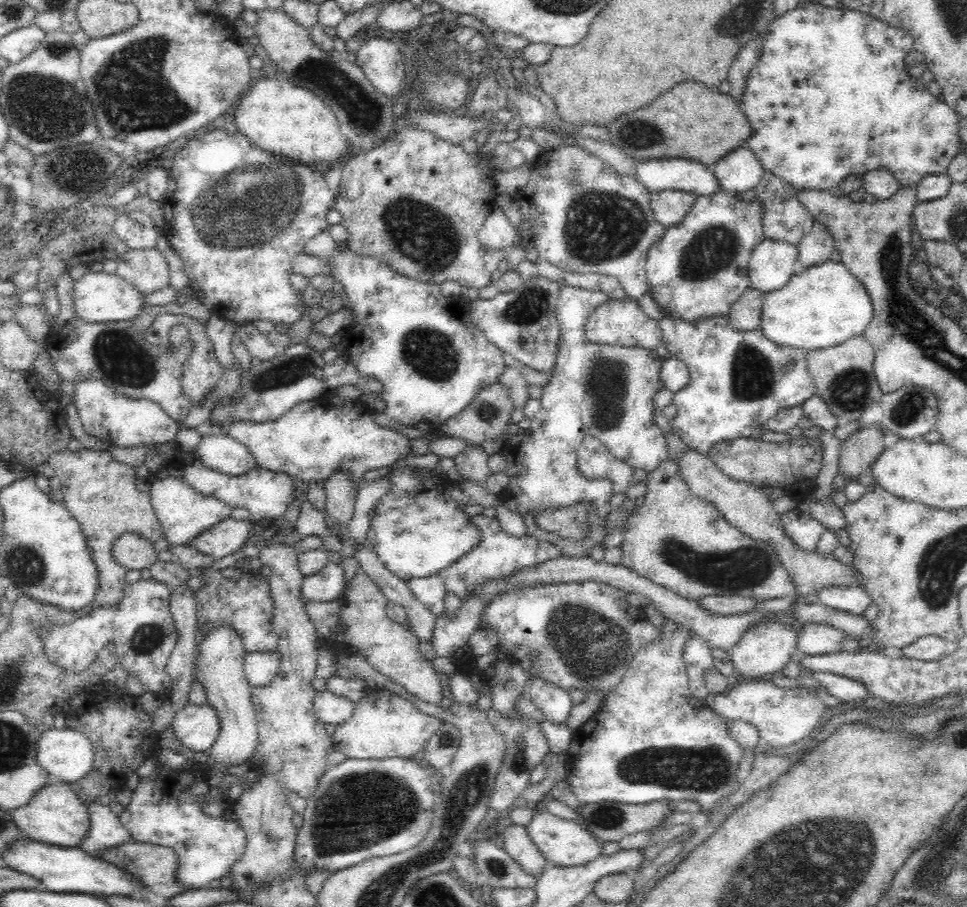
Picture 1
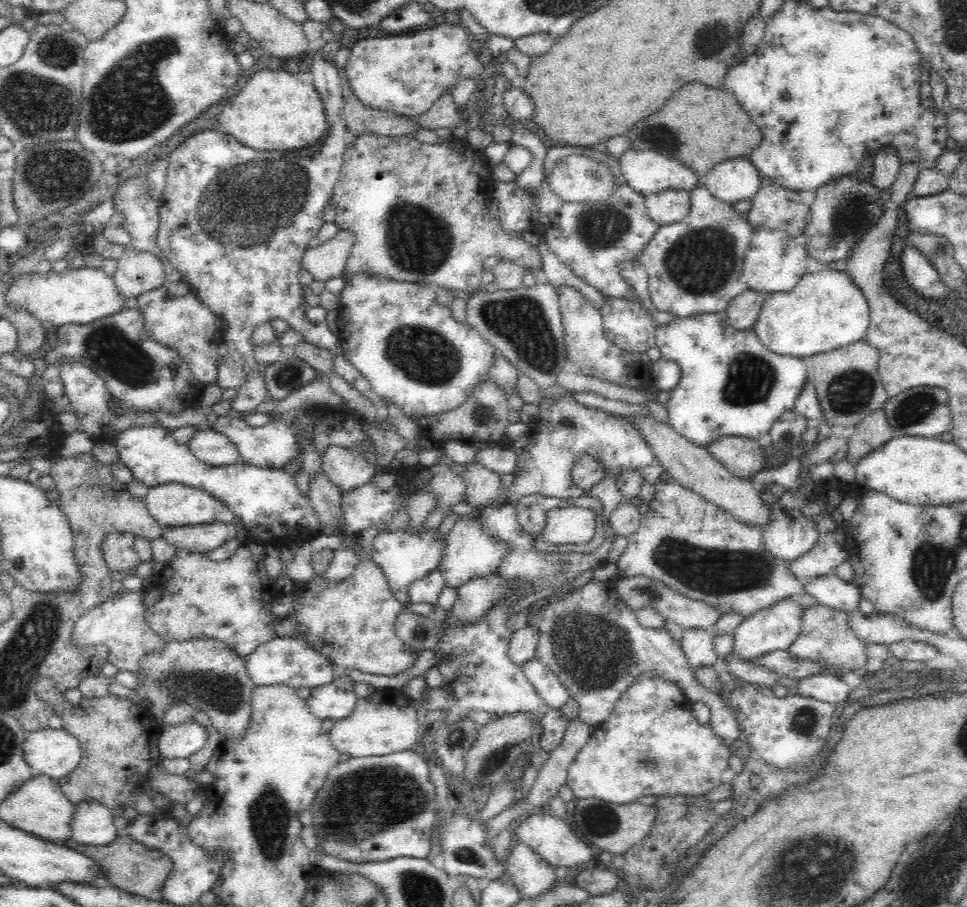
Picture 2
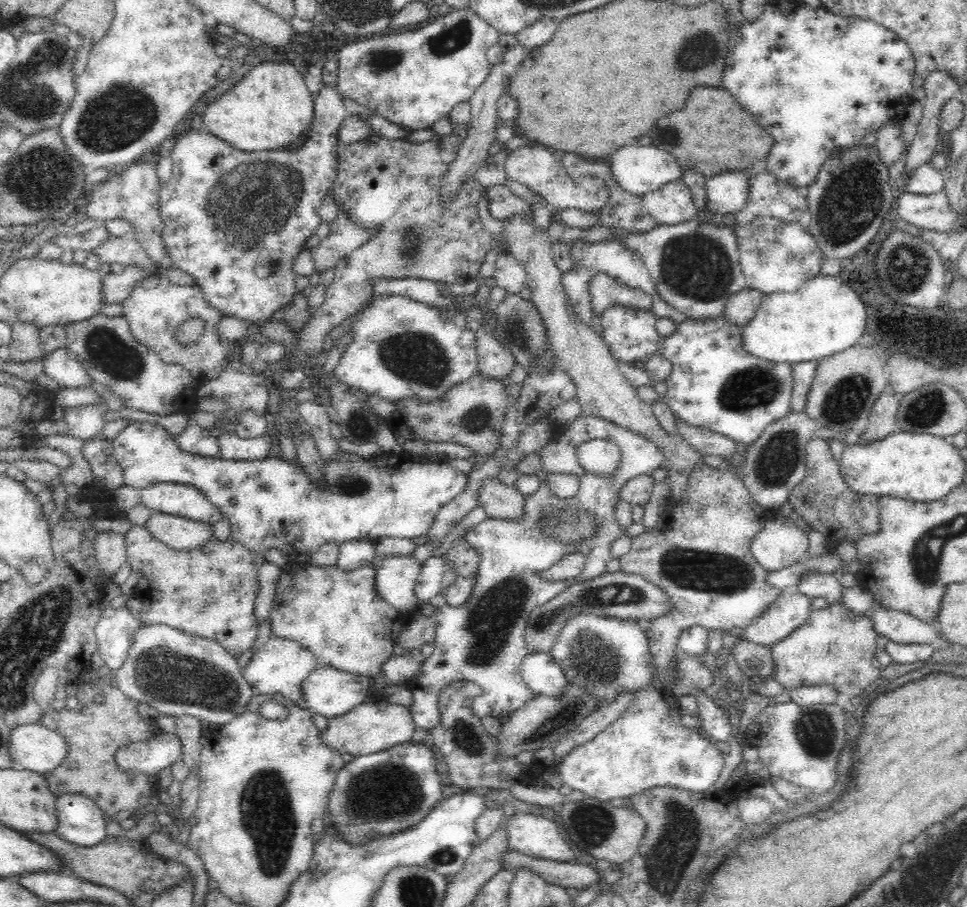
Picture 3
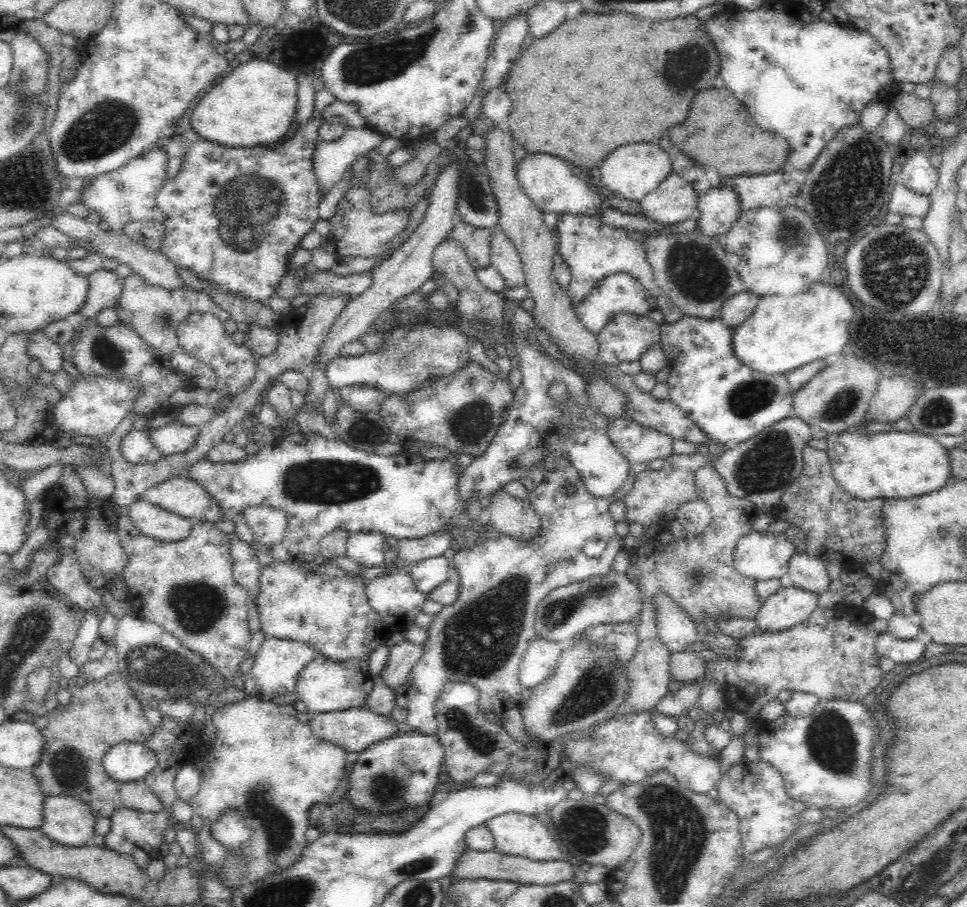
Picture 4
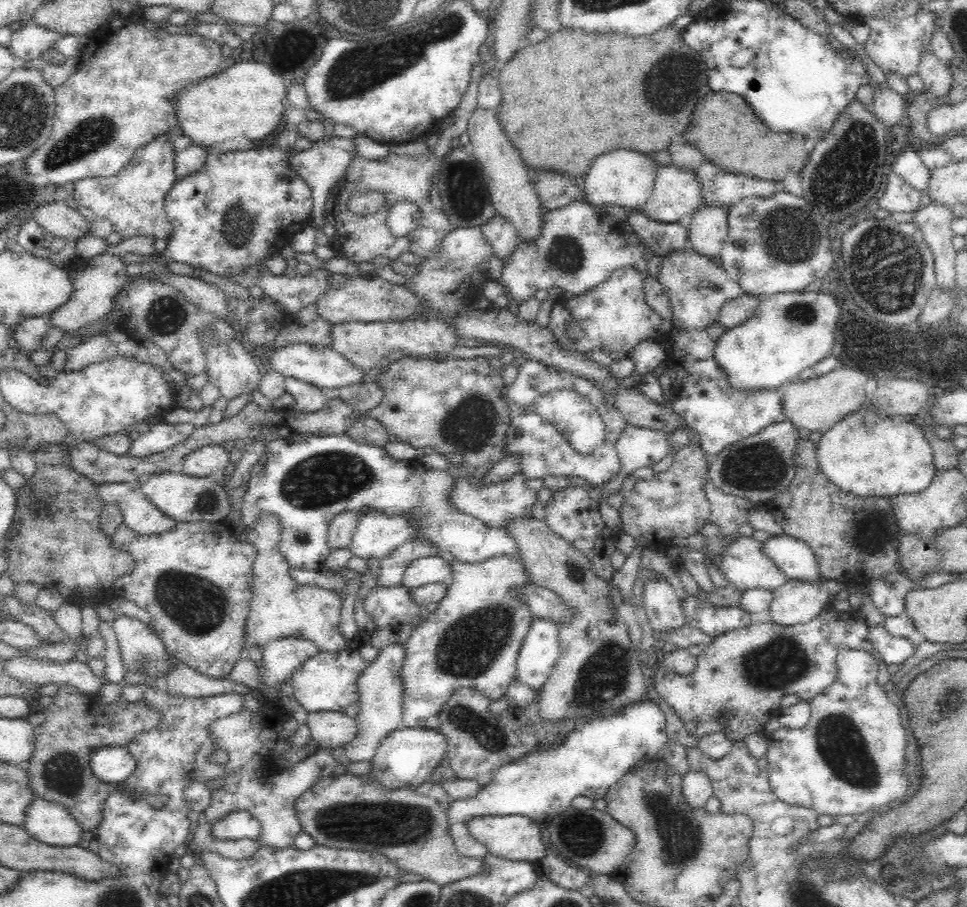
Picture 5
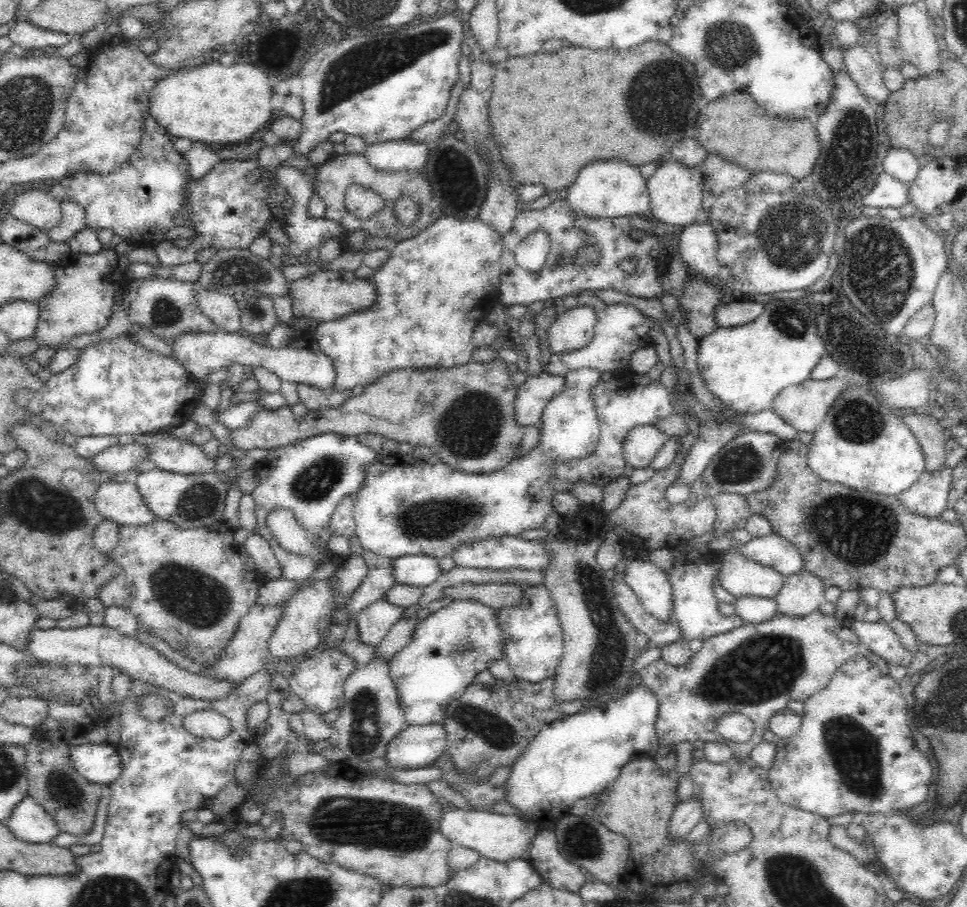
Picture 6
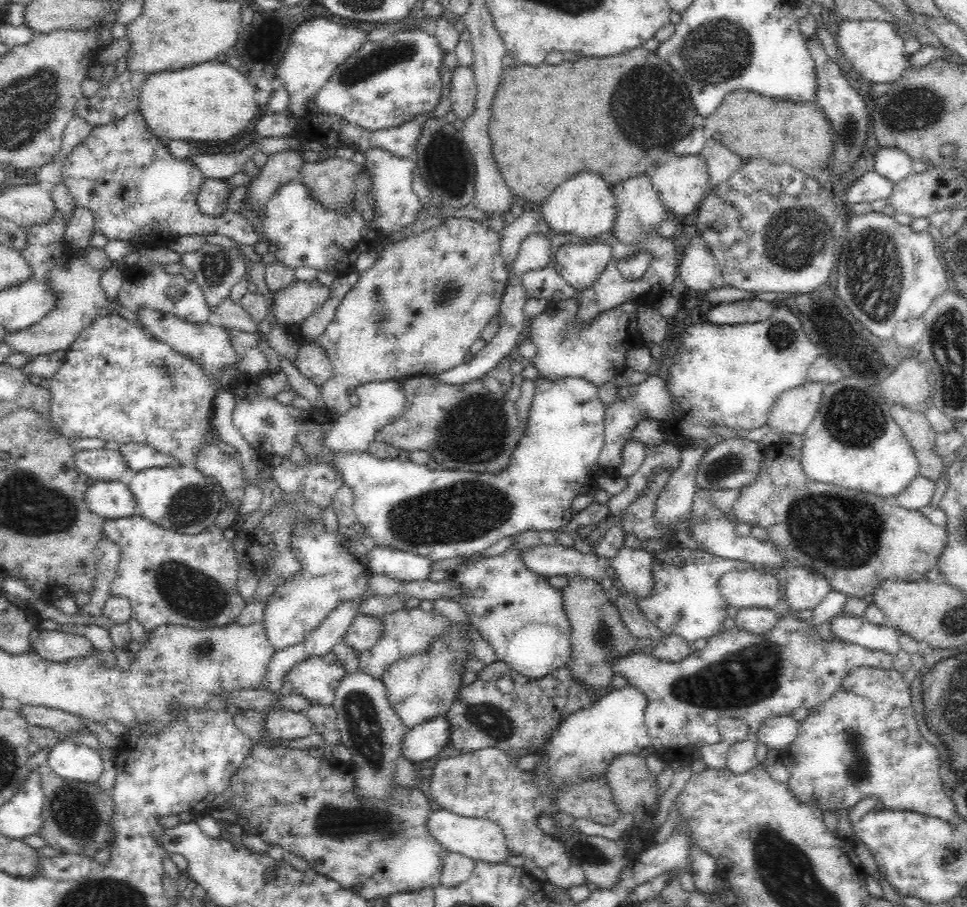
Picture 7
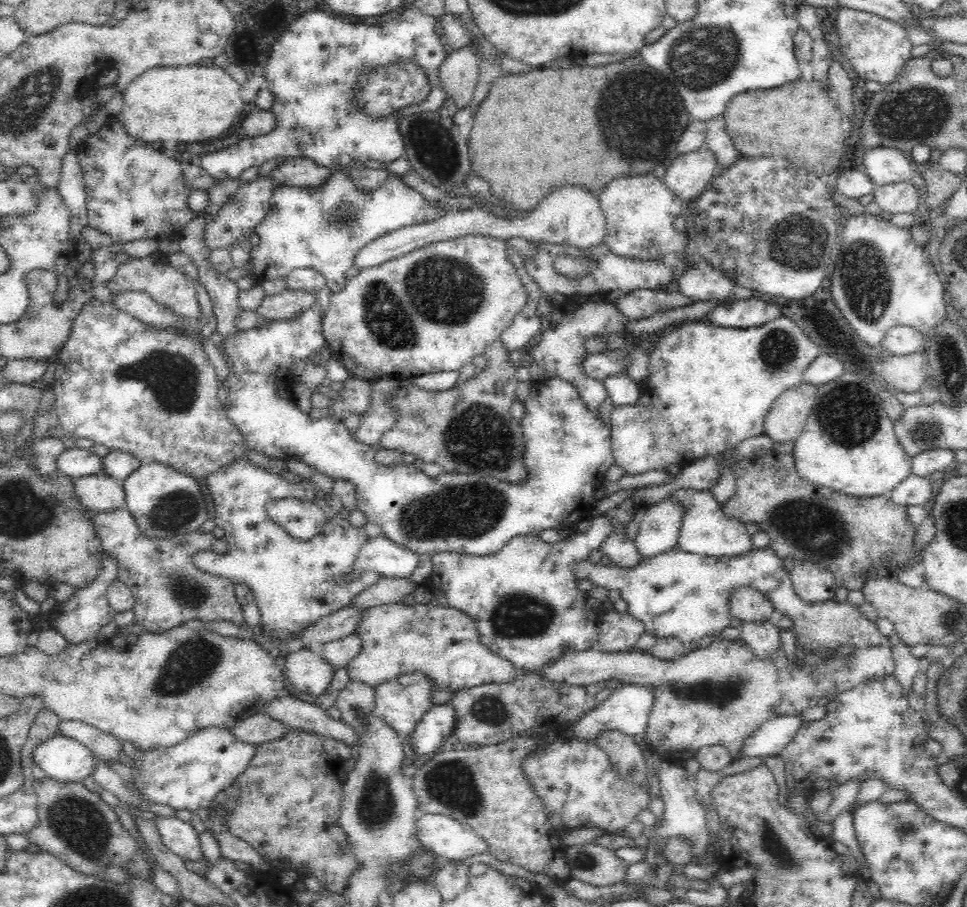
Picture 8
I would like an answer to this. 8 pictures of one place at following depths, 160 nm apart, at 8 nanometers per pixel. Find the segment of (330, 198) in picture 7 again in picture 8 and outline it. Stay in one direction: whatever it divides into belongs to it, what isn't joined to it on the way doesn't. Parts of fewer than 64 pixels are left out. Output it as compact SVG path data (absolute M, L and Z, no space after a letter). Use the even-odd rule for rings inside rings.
M290 157L271 171L274 186L310 186L319 188L333 171L304 157Z

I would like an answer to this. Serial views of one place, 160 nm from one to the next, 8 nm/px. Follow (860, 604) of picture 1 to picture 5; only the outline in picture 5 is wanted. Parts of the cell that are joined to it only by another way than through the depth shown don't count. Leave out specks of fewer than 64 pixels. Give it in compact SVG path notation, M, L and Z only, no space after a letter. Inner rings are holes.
M773 535L763 544L763 554L786 576L798 581L820 581L819 567L812 549L796 538Z

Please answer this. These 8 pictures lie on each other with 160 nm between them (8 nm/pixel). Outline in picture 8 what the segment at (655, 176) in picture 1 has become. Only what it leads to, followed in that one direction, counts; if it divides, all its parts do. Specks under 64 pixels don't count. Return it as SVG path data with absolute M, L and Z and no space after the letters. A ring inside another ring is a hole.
M562 186L554 190L548 198L544 198L534 210L524 215L518 214L518 218L516 214L509 218L495 217L494 214L489 214L488 210L475 207L454 210L430 222L404 226L373 239L358 250L354 254L354 265L358 270L372 268L433 242L446 241L466 234L490 236L500 240L520 237L534 243L570 245L574 252L583 253L584 250L602 243L606 232L607 224L600 209L599 198L582 186Z

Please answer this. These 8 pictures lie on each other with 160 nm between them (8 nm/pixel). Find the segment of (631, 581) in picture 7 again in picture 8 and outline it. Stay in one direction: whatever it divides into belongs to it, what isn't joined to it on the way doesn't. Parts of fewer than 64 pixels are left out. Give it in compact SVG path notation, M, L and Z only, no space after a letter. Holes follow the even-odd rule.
M614 530L605 539L605 542L602 542L598 550L602 555L610 557L612 564L618 567L634 569L641 563L634 542L629 540L625 534L616 534Z

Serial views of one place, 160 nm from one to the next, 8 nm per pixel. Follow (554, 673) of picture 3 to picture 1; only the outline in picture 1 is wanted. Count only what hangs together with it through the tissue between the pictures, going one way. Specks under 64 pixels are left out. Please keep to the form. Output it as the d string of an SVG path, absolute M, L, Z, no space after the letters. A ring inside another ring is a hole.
M528 677L525 684L531 701L545 714L545 717L556 724L564 722L572 710L569 691L552 684L540 677Z

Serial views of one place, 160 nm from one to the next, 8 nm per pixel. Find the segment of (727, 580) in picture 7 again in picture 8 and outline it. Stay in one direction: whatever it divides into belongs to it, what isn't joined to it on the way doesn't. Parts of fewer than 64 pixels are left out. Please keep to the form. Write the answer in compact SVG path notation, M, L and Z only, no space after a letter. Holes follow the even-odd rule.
M745 586L738 588L730 596L730 609L733 618L741 620L742 623L768 621L775 610L773 603L767 600L766 596Z

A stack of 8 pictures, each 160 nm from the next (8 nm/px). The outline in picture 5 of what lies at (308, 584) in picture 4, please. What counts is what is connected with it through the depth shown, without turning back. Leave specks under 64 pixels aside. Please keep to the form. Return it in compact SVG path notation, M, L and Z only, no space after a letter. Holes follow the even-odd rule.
M262 515L254 529L244 537L257 550L254 562L254 578L252 578L252 598L248 618L246 618L244 657L252 647L263 648L270 641L286 636L298 636L311 640L322 652L336 652L347 648L347 641L338 631L340 613L343 611L343 598L332 590L324 590L318 586L299 585L289 576L290 566L280 553L281 536L280 520L274 515Z

